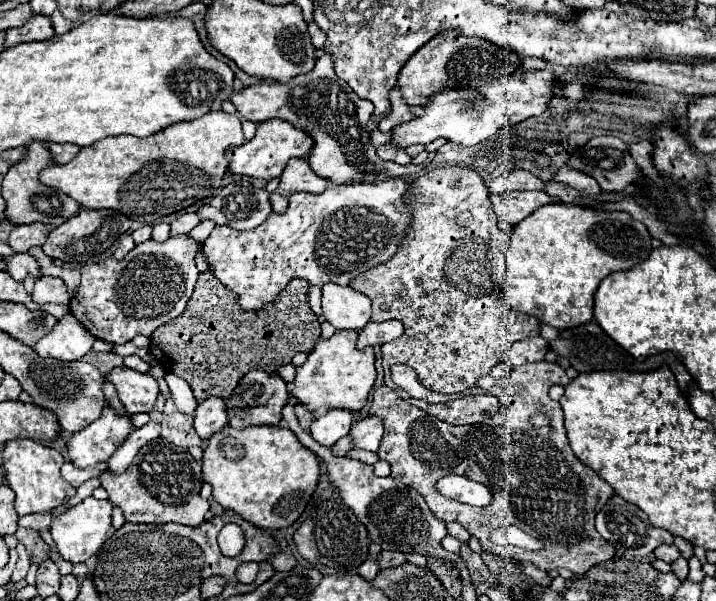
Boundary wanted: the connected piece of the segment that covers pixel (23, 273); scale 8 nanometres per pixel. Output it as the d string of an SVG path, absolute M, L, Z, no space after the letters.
M14 252L12 256L2 256L2 258L6 264L6 272L16 280L24 280L28 274L40 276L38 264L28 252Z

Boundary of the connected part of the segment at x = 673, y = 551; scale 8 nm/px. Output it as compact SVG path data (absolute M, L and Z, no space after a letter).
M664 544L664 546L658 546L656 550L654 550L654 554L656 554L656 558L660 558L660 560L664 560L664 562L674 562L676 558L680 558L680 550L676 548L676 544Z

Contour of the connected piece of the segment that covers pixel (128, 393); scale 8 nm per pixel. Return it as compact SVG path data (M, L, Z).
M116 366L110 374L106 374L106 380L116 386L118 398L126 406L128 414L152 410L158 396L158 382L150 374L142 374L126 366Z

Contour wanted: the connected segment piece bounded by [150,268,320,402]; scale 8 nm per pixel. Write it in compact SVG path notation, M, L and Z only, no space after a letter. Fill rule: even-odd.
M206 268L198 276L192 298L186 304L186 310L172 322L156 328L154 334L150 336L150 354L162 366L166 366L166 372L184 378L190 384L194 398L198 402L204 402L210 396L218 396L226 400L236 388L238 380L250 370L260 368L268 374L278 374L278 368L290 364L296 352L310 352L312 346L316 346L316 340L320 336L320 322L308 304L308 288L310 288L308 280L296 278L280 292L280 298L276 298L276 302L270 302L268 306L264 306L264 310L252 314L240 310L240 304L236 302L236 294L232 294L224 284L220 284L212 274L212 270Z

